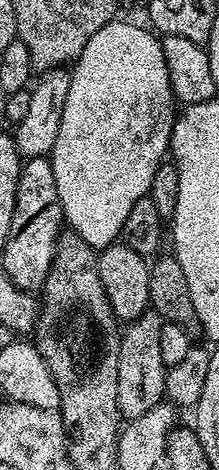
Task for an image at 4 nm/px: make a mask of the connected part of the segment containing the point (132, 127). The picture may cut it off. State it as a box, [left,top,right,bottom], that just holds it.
[50,22,178,252]

